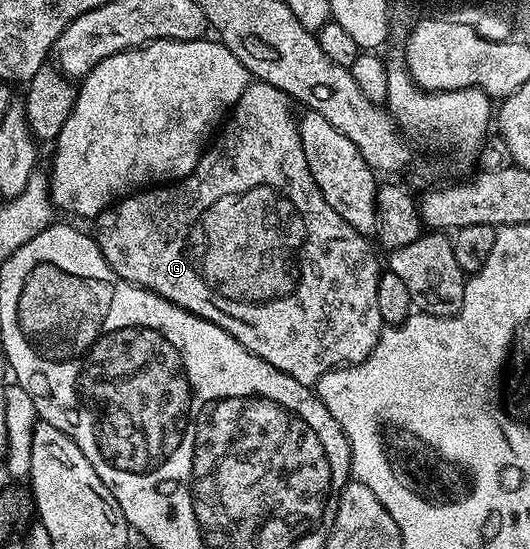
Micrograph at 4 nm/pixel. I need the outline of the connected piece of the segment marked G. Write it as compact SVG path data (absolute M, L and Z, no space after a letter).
M248 83L247 89L231 109L225 123L218 129L217 135L210 141L209 147L204 151L190 176L158 186L148 186L138 192L132 192L130 196L124 196L122 200L114 201L94 217L93 239L99 245L105 262L109 262L109 266L120 280L128 280L131 284L139 285L140 288L156 292L161 298L173 302L186 312L221 326L221 330L237 338L237 342L241 342L245 350L269 362L269 366L289 374L297 382L315 386L326 372L360 364L362 360L369 358L369 354L377 346L379 335L385 327L381 310L377 310L377 282L381 265L375 257L374 250L371 249L370 242L367 241L370 239L353 226L349 226L349 222L345 222L345 218L341 218L341 214L337 214L337 210L333 210L329 202L325 202L317 182L313 182L309 162L301 146L299 125L296 117L291 117L287 104L289 105L288 96L274 88L272 84Z

